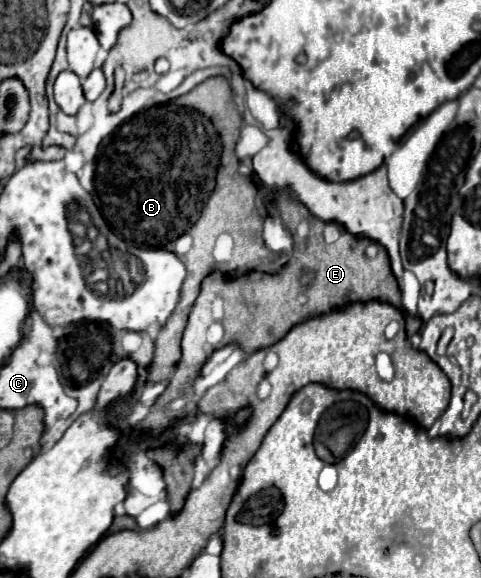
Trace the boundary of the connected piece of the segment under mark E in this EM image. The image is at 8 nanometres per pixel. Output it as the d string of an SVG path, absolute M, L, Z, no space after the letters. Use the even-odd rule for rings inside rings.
M290 187L280 189L278 197L278 211L282 213L284 225L294 235L294 255L290 261L278 271L278 273L248 273L242 279L234 279L224 271L212 271L202 281L202 291L194 303L194 309L190 313L184 339L182 339L182 361L180 369L170 379L168 389L158 399L154 411L134 427L136 433L150 431L160 433L164 427L176 417L176 413L170 413L166 409L166 403L174 397L178 397L198 375L200 365L204 359L218 347L226 345L228 341L240 341L246 347L246 353L252 353L256 349L268 347L276 341L280 341L290 327L296 323L306 321L312 315L320 315L330 311L332 307L342 307L346 303L354 301L386 301L394 307L402 307L402 293L398 287L398 281L392 273L390 259L386 249L380 245L378 253L374 257L366 255L366 245L370 239L358 237L342 229L342 235L336 243L326 245L322 239L324 221L314 217L298 199L292 197ZM302 223L308 223L308 235L304 237ZM212 325L220 325L222 329L214 331Z

